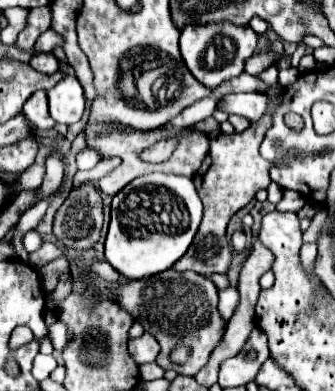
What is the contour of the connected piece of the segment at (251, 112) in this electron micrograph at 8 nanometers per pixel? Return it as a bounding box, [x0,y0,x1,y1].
[218,92,266,122]

